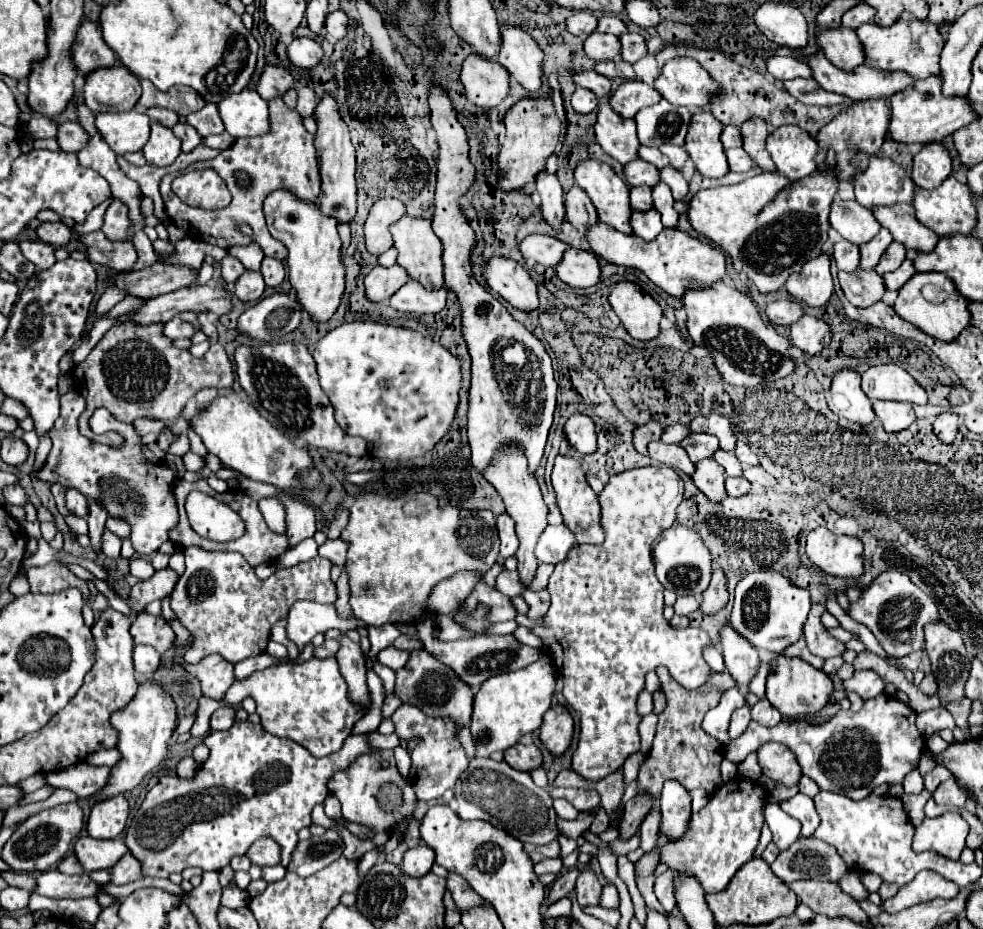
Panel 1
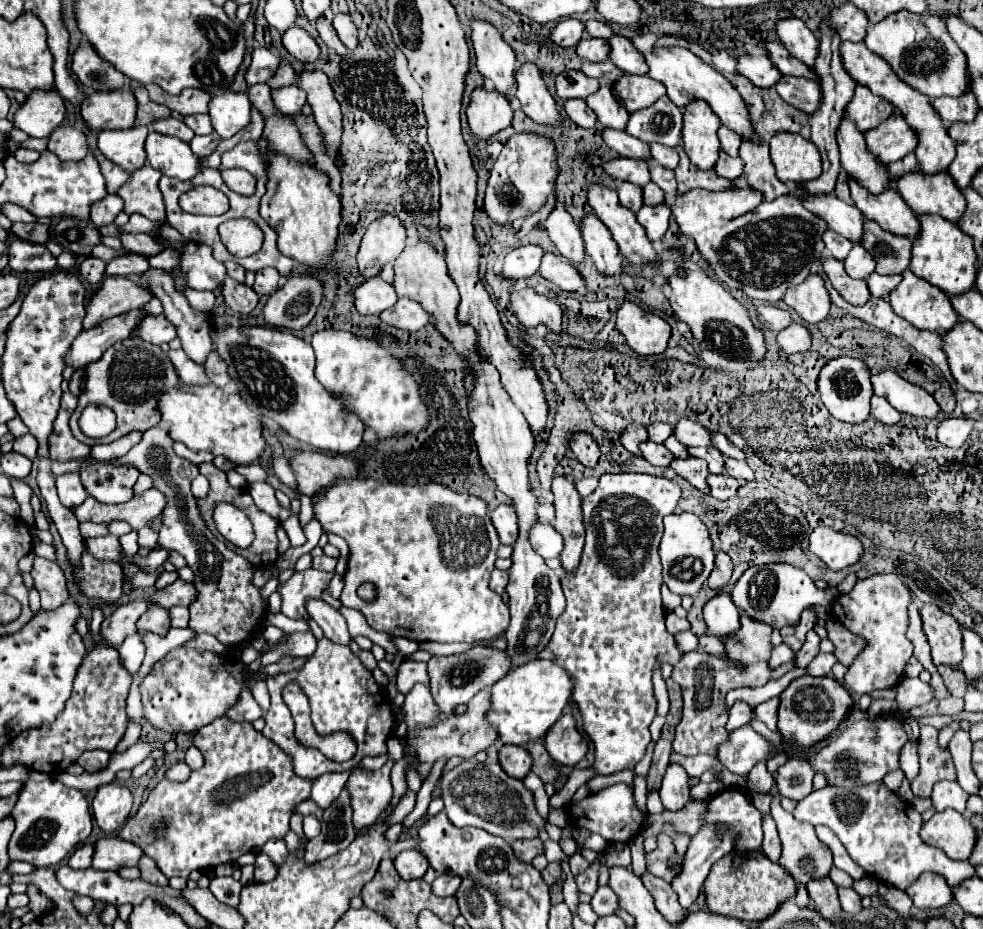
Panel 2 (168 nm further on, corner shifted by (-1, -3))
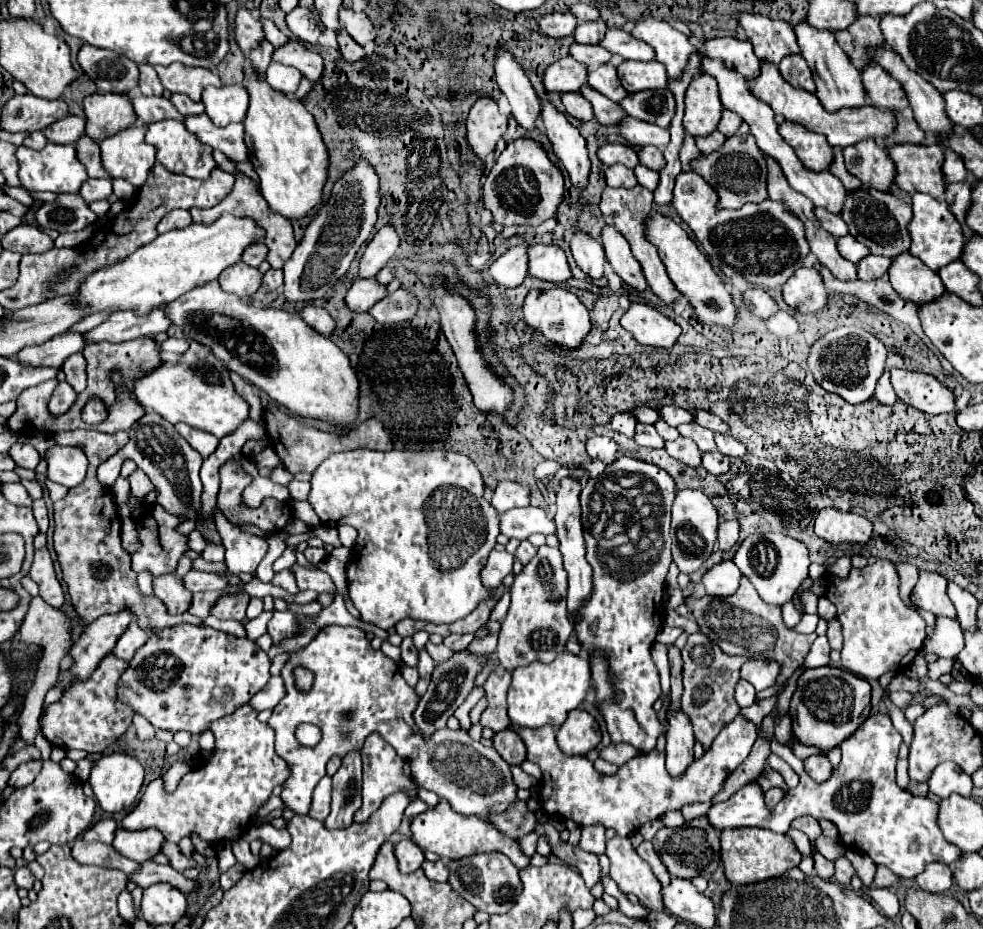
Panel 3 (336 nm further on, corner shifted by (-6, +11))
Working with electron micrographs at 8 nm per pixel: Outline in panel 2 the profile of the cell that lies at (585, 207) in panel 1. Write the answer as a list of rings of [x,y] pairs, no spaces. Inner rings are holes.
[[[592,211],[582,217],[580,231],[586,253],[592,257],[596,269],[608,277],[622,275],[622,255],[618,255],[618,247],[612,243],[612,235],[608,235],[608,229]]]

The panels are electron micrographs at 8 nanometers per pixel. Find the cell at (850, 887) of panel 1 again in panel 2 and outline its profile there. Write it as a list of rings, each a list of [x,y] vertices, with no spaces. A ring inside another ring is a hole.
[[[832,867],[830,879],[832,879],[838,887],[852,887],[852,885],[854,885],[854,879],[852,879],[846,871],[842,871],[842,869],[838,869],[838,867]]]

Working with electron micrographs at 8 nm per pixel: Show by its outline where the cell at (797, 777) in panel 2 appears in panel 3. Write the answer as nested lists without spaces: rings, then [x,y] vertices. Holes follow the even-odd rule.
[[[811,755],[809,759],[805,759],[805,771],[809,773],[809,777],[817,783],[823,783],[831,777],[833,773],[833,765],[829,763],[829,759],[825,755]]]

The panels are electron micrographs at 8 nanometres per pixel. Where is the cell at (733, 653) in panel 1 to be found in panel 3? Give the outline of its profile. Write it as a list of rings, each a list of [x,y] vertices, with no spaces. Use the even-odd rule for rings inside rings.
[[[721,561],[721,563],[713,565],[703,575],[701,583],[705,585],[705,591],[709,595],[727,597],[729,593],[735,593],[737,591],[739,579],[741,579],[741,571],[737,569],[737,565],[733,561]]]

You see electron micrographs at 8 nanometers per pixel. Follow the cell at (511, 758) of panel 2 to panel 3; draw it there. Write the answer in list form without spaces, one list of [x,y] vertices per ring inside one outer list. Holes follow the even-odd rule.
[[[503,729],[499,733],[495,733],[493,737],[493,747],[497,749],[497,753],[501,753],[501,757],[509,763],[509,765],[521,765],[527,759],[525,753],[525,743],[517,737],[515,731],[511,729]]]

